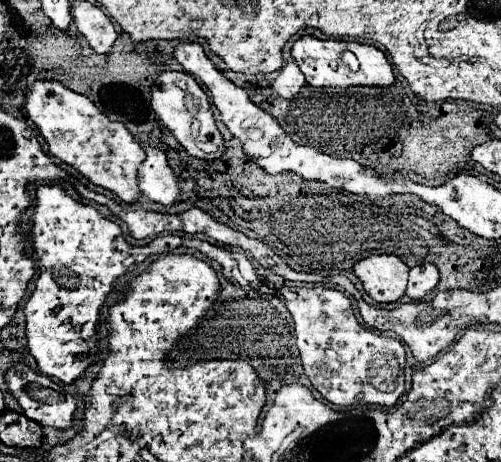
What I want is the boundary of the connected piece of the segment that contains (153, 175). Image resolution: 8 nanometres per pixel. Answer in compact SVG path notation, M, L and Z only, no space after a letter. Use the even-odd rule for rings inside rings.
M142 141L142 149L146 151L146 159L138 167L138 183L140 191L162 205L172 205L180 199L180 189L172 169L166 163L164 151L152 147L150 143Z

